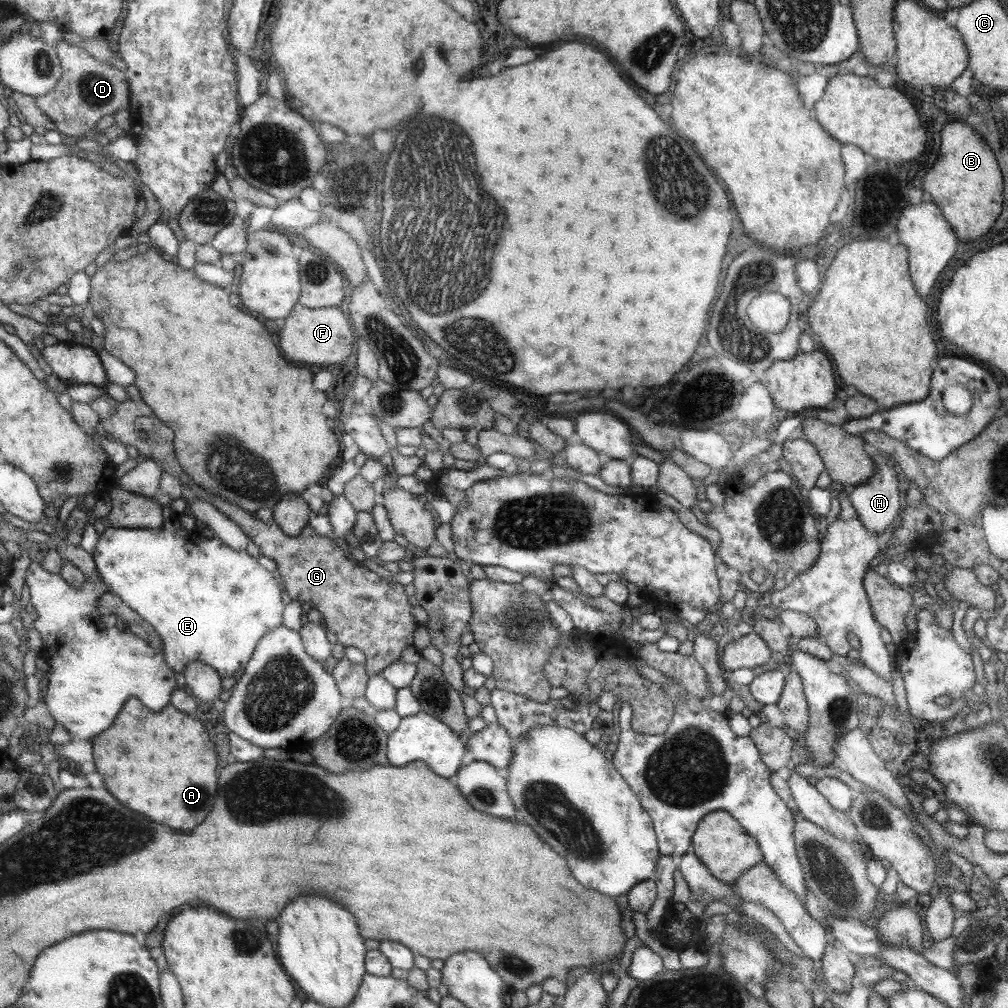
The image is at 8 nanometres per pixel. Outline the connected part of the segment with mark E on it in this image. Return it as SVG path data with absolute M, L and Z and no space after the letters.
M165 506L163 516L162 528L116 528L112 525L102 530L94 554L99 572L110 592L120 596L154 627L161 637L167 664L177 676L181 677L188 664L196 660L212 665L223 678L233 677L236 670L247 668L260 640L283 625L284 606L282 592L276 586L277 578L246 551L236 551L216 536L206 538L198 529L182 528L182 514L169 506Z

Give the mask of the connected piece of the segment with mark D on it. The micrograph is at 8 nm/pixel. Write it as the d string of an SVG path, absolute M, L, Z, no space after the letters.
M63 39L57 46L62 57L64 76L51 94L38 97L37 100L38 105L56 122L59 133L82 138L86 132L97 130L102 118L131 109L132 89L127 71L98 60L83 45L75 46Z

